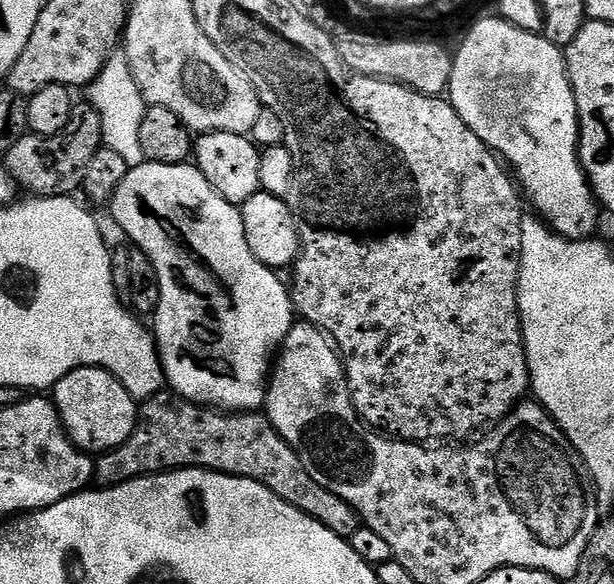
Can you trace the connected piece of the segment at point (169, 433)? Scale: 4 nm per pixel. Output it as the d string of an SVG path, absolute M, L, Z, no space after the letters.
M164 391L156 396L147 398L146 401L142 402L139 410L139 420L136 424L133 435L123 445L118 445L116 449L111 450L110 453L104 453L94 458L95 462L95 475L93 478L94 484L99 487L110 487L113 485L124 485L127 481L132 481L138 477L149 477L157 473L166 473L168 471L174 471L177 469L209 469L213 473L224 473L230 477L244 477L245 479L253 479L257 483L261 483L269 491L273 491L281 499L285 499L285 503L289 503L293 507L297 507L307 517L311 517L315 521L325 526L329 531L333 531L333 535L349 539L353 535L353 531L357 531L361 528L361 522L359 519L359 513L353 507L349 507L349 503L345 503L345 499L341 499L337 495L333 495L333 491L329 491L325 487L321 487L321 483L317 483L313 479L313 475L309 475L309 471L305 471L305 467L301 463L298 453L295 449L287 442L278 431L271 426L271 421L266 415L259 411L220 411L214 407L204 407L197 405L193 401L187 401L183 397L176 395L171 391Z

